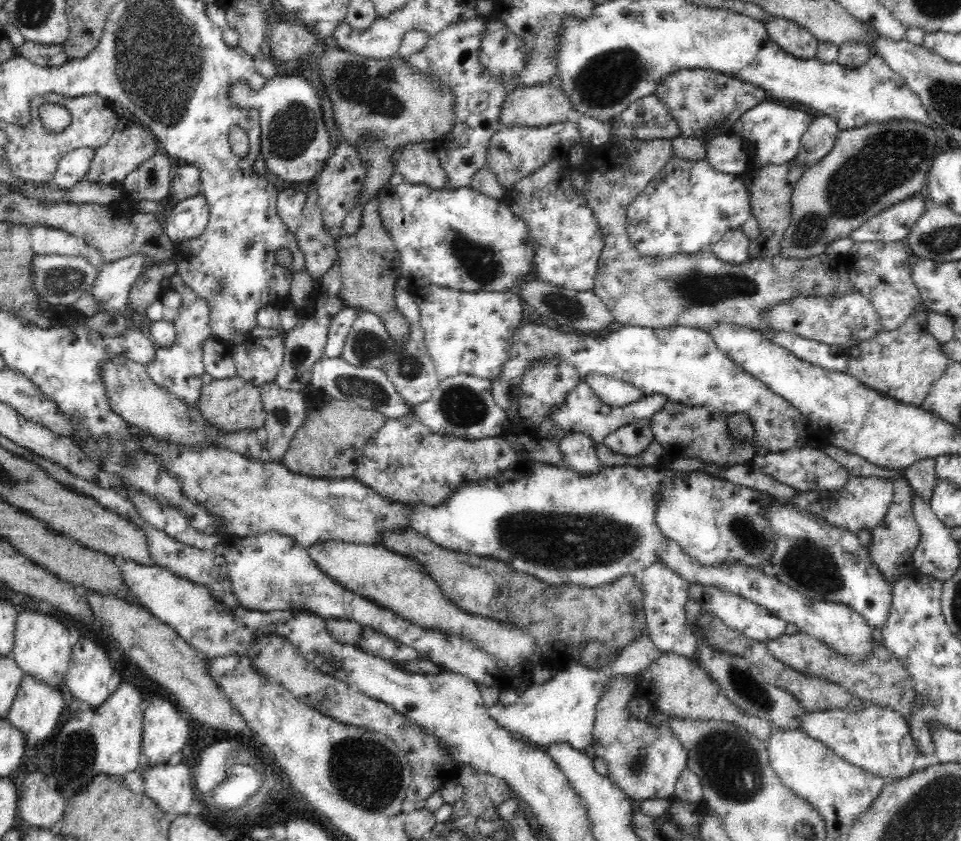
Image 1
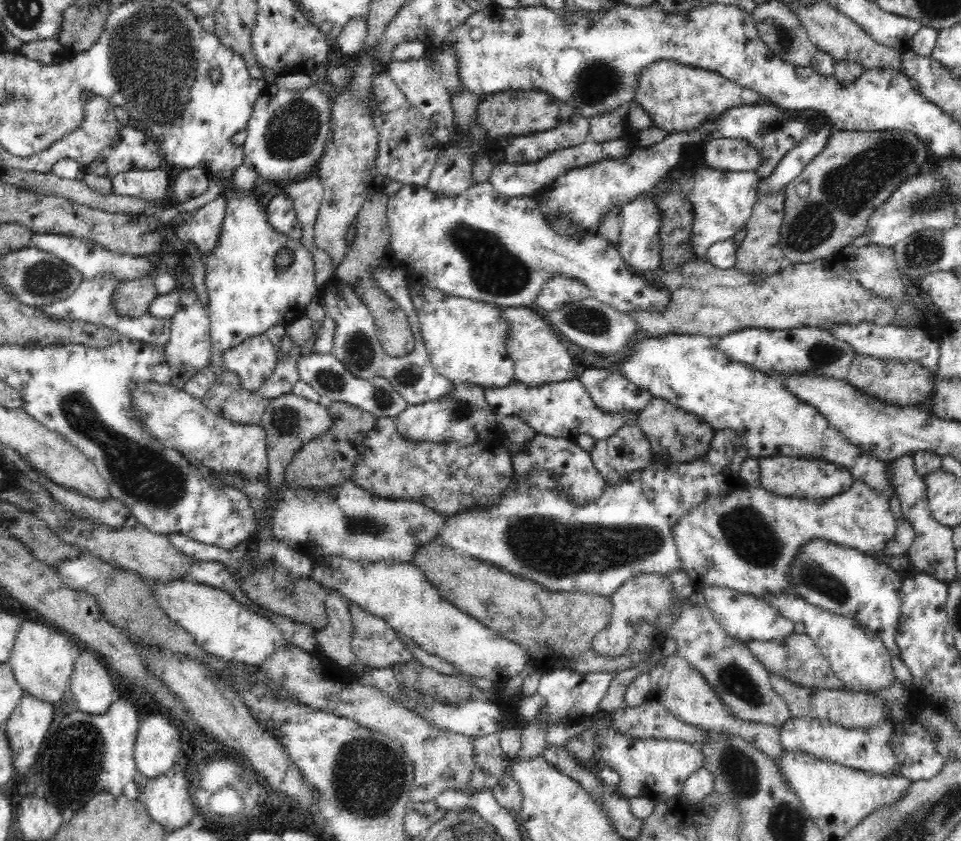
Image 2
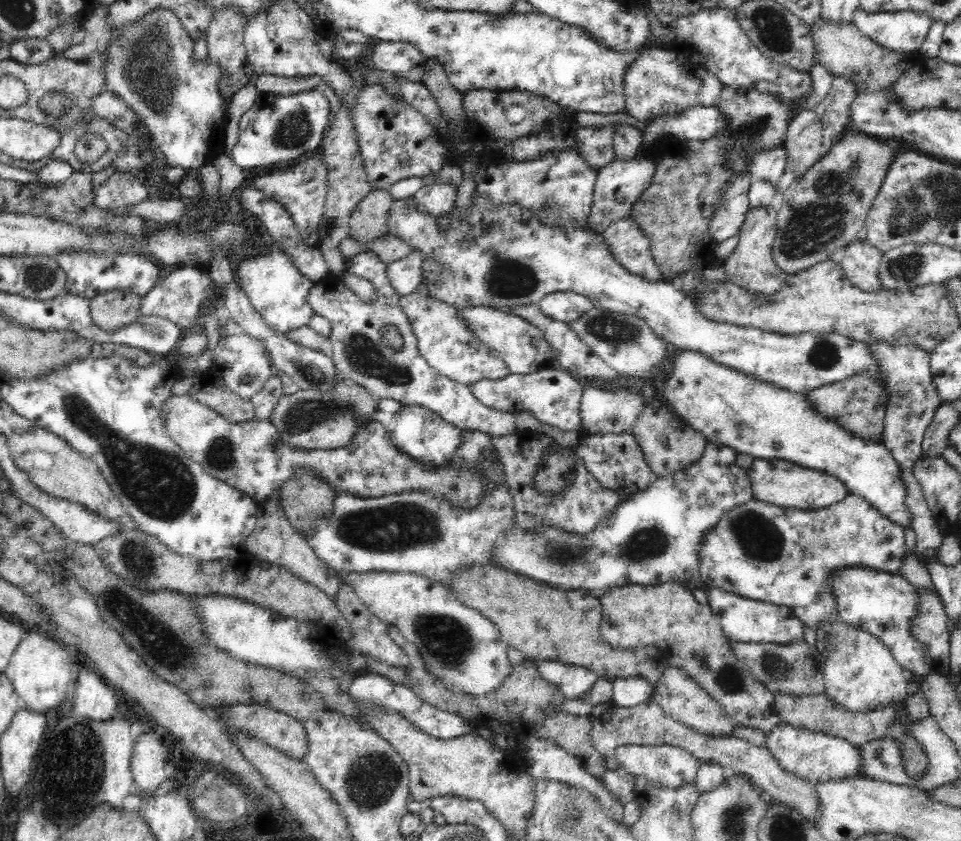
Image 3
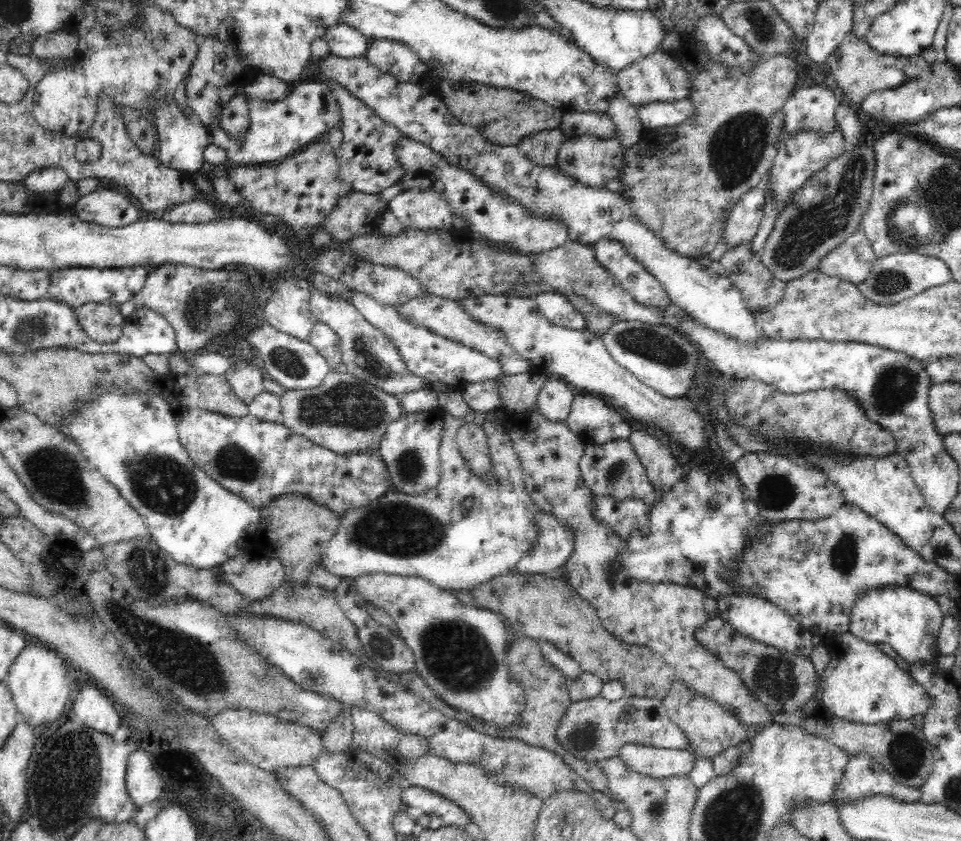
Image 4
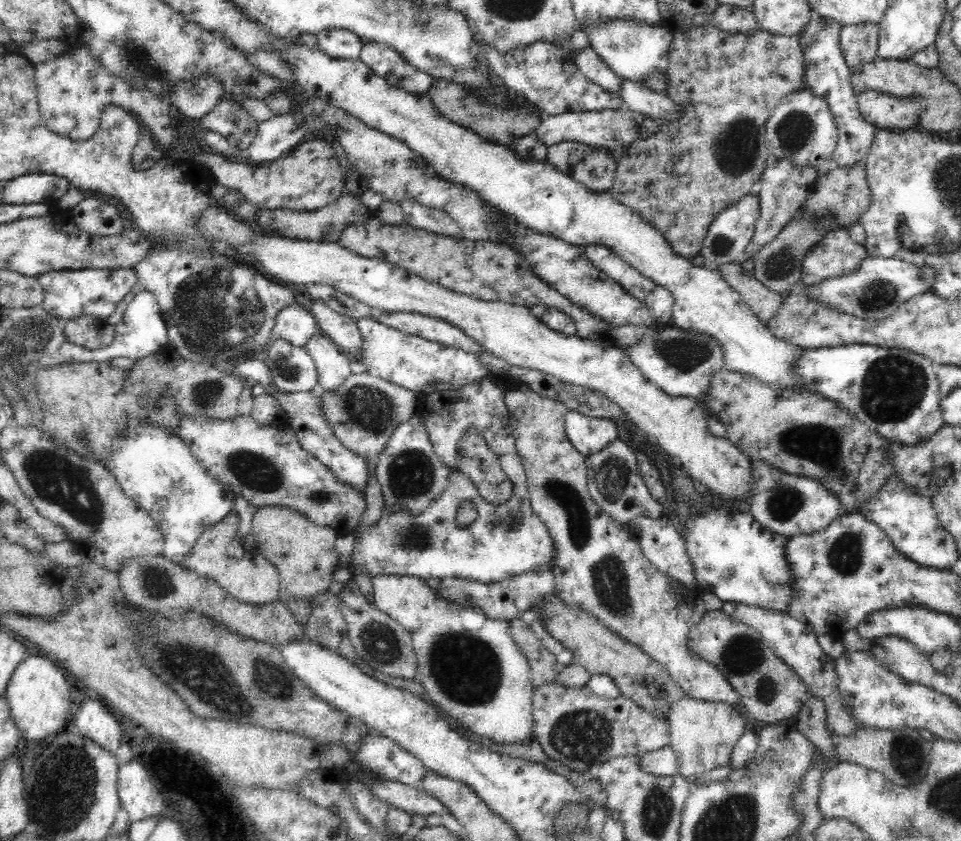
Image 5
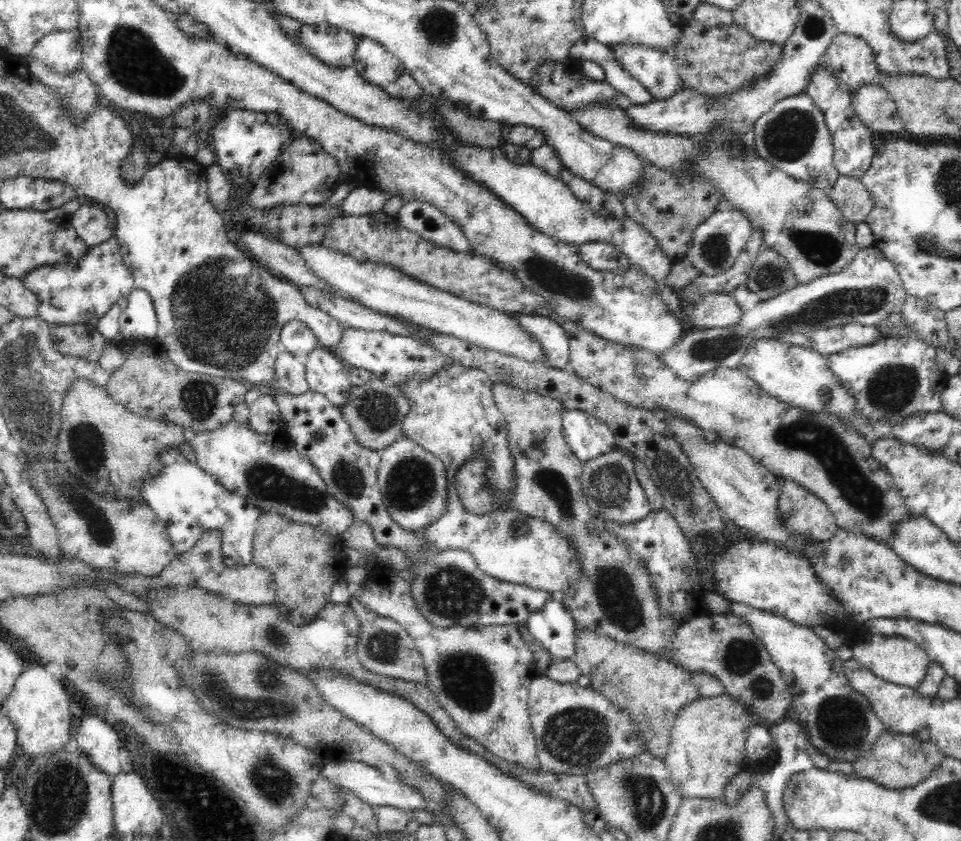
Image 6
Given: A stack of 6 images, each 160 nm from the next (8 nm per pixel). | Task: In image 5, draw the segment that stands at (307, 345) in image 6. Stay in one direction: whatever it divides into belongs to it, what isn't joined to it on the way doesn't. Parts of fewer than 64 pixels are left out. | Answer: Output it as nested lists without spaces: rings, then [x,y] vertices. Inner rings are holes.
[[[299,304],[284,307],[276,316],[273,334],[295,347],[306,346],[308,340],[318,332],[316,321],[310,311]]]

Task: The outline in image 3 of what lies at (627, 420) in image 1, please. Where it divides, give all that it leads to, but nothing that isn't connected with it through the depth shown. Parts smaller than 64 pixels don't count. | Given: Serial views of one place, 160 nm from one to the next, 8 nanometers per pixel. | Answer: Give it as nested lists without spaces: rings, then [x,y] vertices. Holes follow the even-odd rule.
[[[562,368],[544,369],[526,375],[508,373],[500,379],[480,380],[470,387],[472,395],[487,408],[507,411],[516,415],[526,409],[530,411],[542,425],[552,426],[568,432],[578,429],[580,421],[579,409],[583,396],[584,384],[579,382]]]

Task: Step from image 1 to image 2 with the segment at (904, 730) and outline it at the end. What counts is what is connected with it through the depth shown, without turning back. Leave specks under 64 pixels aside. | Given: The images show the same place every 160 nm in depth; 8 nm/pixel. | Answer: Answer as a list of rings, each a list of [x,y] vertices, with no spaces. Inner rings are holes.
[[[790,717],[780,728],[780,744],[782,752],[790,751],[804,754],[827,763],[840,764],[854,770],[877,775],[891,774],[896,768],[894,751],[886,745],[892,736],[893,722],[886,721],[869,729],[846,729],[842,725],[830,723],[828,720],[816,720],[810,717]]]

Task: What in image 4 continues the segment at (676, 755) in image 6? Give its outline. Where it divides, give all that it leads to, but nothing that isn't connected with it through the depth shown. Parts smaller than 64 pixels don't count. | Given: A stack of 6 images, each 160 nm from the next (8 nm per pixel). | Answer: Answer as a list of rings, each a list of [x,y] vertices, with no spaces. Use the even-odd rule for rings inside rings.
[[[674,681],[669,693],[664,697],[663,705],[666,707],[670,720],[686,735],[688,739],[688,751],[694,754],[694,758],[713,759],[724,749],[730,746],[740,745],[744,740],[748,741],[746,726],[742,725],[726,707],[714,702],[712,699],[698,696],[692,692],[682,681]]]

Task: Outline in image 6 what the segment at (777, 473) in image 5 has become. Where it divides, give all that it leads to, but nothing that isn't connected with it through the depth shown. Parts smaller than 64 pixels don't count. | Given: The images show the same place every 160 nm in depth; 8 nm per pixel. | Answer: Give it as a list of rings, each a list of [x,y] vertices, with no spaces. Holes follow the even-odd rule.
[[[781,479],[780,519],[792,534],[809,536],[816,541],[834,538],[838,530],[834,516],[814,493],[794,481]]]

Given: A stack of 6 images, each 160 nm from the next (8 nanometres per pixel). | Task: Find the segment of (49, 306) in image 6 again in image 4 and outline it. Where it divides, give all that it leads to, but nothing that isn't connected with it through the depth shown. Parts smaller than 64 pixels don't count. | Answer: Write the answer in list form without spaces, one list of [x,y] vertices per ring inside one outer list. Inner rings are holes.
[[[138,265],[119,269],[96,267],[56,269],[49,271],[50,282],[48,282],[46,298],[66,304],[72,310],[91,302],[120,305],[142,290],[146,276],[148,276],[148,268]]]

